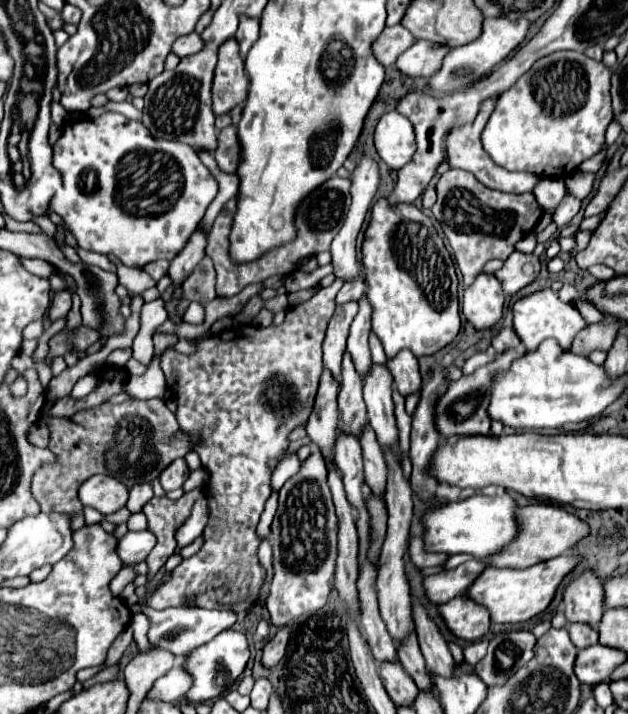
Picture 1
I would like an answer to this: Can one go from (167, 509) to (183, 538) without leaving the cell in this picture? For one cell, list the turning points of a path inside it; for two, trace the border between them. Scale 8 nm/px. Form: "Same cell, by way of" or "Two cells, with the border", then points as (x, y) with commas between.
Two cells, with the border (177, 549), (175, 539), (177, 529), (180, 529), (183, 521), (190, 517), (196, 500), (206, 495)

